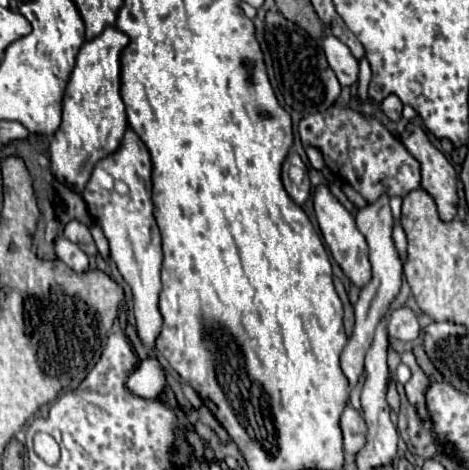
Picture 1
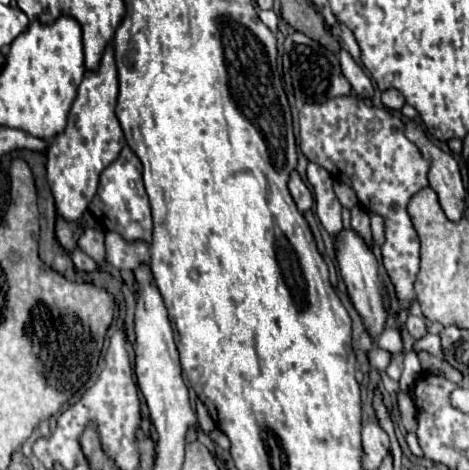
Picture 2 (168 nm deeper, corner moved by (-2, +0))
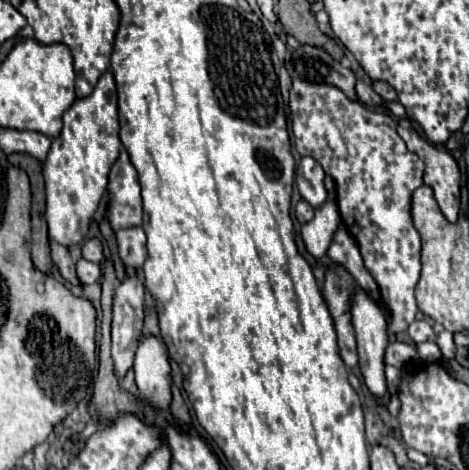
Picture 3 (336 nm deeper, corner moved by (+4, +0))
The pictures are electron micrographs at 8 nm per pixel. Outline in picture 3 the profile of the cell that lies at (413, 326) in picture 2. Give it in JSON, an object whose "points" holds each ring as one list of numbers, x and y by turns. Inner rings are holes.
{"points":[[425,319,413,321,407,331,409,331,409,335,411,335,411,339,415,343,423,343,423,341,433,341,435,339,435,331,433,331,431,323,427,323]]}

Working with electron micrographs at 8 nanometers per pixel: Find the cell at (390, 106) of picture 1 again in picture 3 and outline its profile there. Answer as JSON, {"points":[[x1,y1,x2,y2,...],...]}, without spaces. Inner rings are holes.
{"points":[[373,81,373,89,375,89,383,99,387,99,387,101,397,101,397,93,395,93,395,89,393,89,389,83,385,83,385,81]]}

